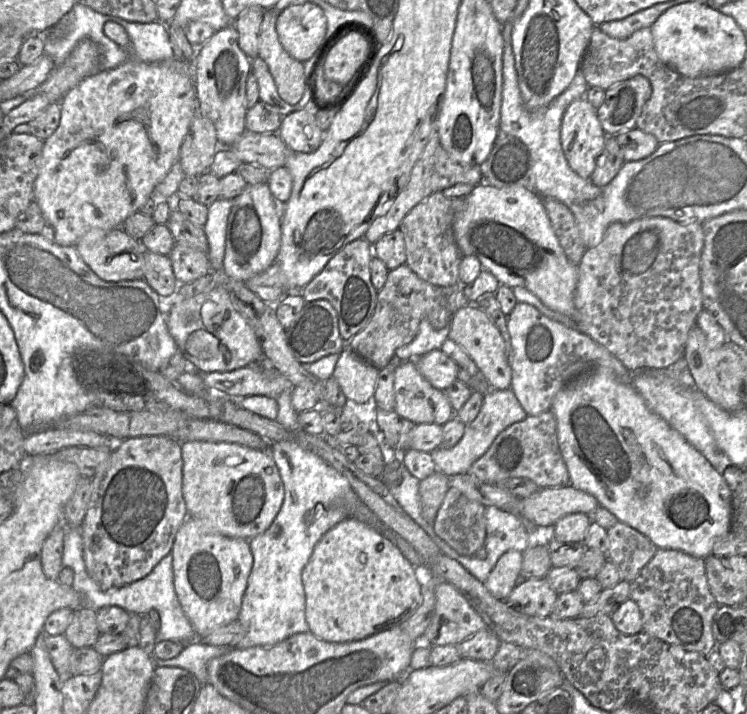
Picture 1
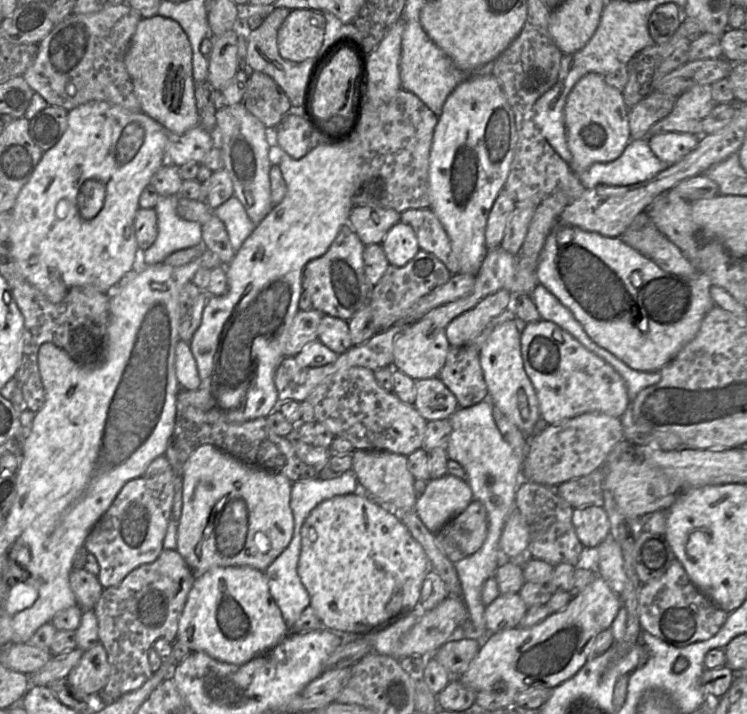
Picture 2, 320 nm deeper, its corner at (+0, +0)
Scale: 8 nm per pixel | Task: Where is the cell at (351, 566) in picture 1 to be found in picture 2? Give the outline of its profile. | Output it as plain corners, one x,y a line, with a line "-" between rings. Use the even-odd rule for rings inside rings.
361,490
322,501
302,524
298,576
310,595
310,606
323,627
342,635
376,633
419,610
422,584
430,569
424,549
411,536
399,516

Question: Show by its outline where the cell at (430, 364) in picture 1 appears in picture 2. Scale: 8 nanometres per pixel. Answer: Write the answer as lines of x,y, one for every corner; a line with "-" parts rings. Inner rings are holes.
420,319
406,326
400,334
396,336
393,348
393,369
397,369
409,376
413,380
421,380
437,377
443,368
447,354
450,349
445,329
437,327
432,321

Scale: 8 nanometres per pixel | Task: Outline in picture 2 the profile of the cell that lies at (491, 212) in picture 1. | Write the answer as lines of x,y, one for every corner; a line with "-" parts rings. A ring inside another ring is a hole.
560,222
555,223
545,240
538,259
536,273
539,284
546,287
571,311
594,343
615,355
630,368
641,372
661,371
663,367
669,364
682,348
695,338
700,330
703,319
715,307
710,295
710,284
700,274
696,277
683,277
665,272
651,259
627,245
622,238
605,237
596,232
585,231

